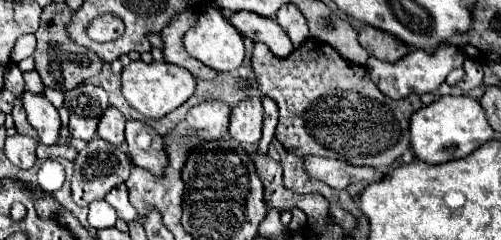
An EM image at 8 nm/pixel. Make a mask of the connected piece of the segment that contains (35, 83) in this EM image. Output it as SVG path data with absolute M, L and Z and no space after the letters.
M36 71L24 73L24 81L26 81L26 87L24 87L24 91L28 91L28 93L42 93L42 91L44 91L42 79L38 77L38 73L36 73Z

